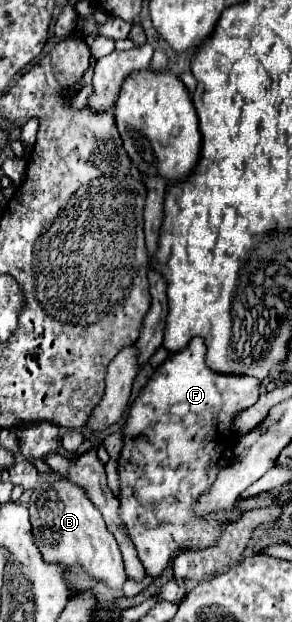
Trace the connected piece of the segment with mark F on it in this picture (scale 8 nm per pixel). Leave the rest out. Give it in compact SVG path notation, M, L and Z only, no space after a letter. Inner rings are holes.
M194 338L182 352L168 356L168 360L154 372L142 394L134 400L128 420L124 424L124 448L120 454L120 516L126 522L128 534L134 540L138 548L138 556L142 566L148 574L160 576L170 558L176 556L182 548L198 550L212 546L226 524L236 522L240 518L236 508L228 508L226 512L212 514L208 518L194 518L192 510L196 506L196 498L210 488L216 474L226 468L230 456L232 456L232 442L234 438L226 438L226 434L232 434L232 418L256 404L258 392L260 392L260 380L248 378L248 376L224 376L212 372L206 362L206 346L202 338ZM220 442L228 442L228 446L222 444L220 454L216 454L216 448Z

